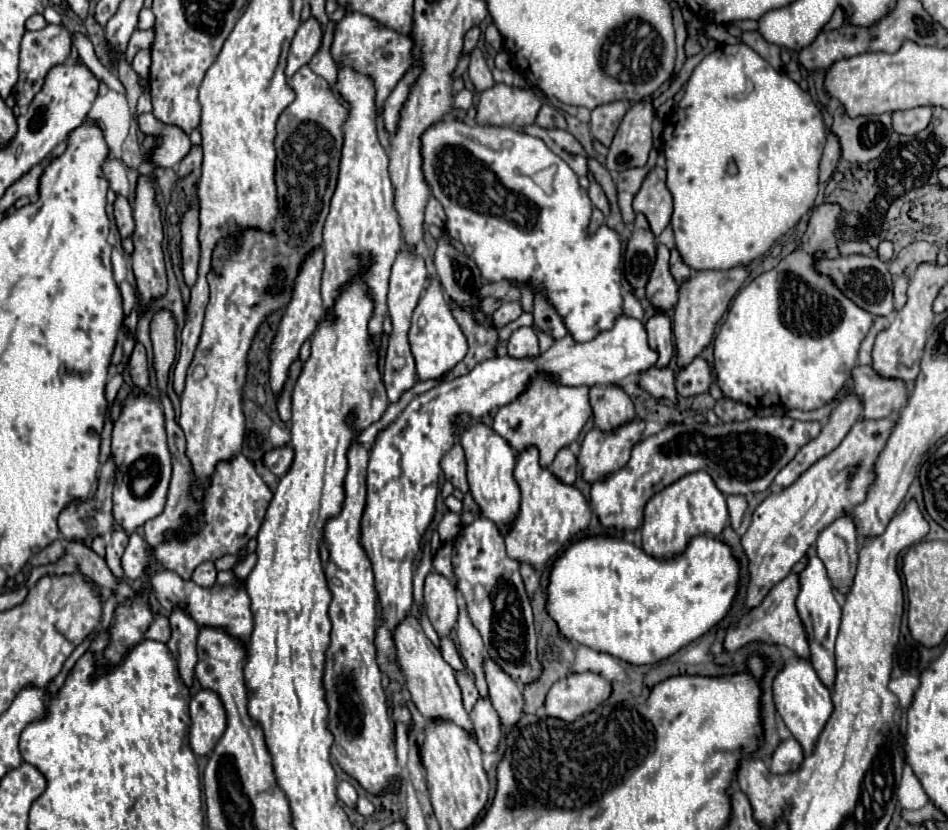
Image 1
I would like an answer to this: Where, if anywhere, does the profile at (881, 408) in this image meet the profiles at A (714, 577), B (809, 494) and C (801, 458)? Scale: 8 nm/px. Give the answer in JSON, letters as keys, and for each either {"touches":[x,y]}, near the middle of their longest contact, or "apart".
{"A":"apart","B":{"touches":[878,418]},"C":{"touches":[861,401]}}

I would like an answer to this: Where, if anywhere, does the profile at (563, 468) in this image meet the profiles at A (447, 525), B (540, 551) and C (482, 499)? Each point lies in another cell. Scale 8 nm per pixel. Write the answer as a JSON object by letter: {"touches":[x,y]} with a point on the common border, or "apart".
{"A":"apart","B":{"touches":[559,479]},"C":"apart"}

